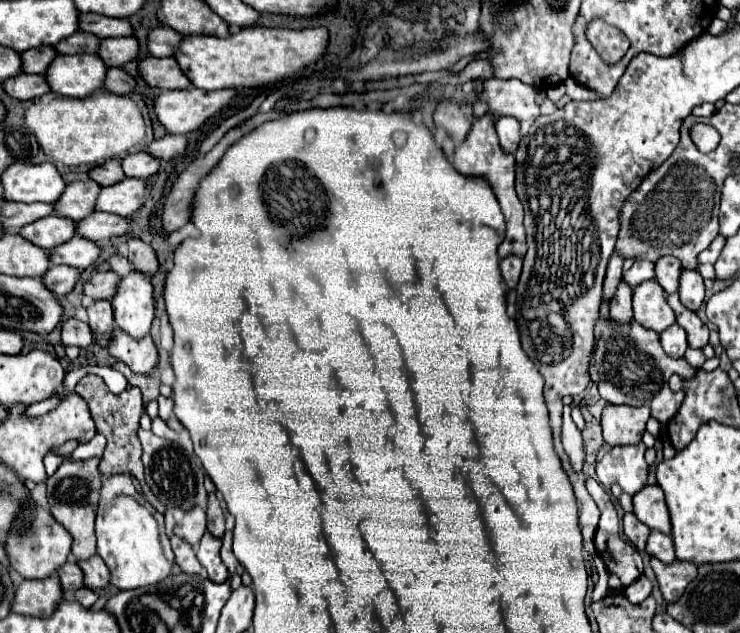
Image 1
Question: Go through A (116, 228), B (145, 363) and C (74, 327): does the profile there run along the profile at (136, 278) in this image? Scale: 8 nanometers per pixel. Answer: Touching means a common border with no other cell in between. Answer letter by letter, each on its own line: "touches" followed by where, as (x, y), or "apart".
A: apart
B: touches (129, 333)
C: apart

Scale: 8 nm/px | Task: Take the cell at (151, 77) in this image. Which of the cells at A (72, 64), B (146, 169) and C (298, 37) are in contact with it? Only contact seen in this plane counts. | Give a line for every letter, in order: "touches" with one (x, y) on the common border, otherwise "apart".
A: apart
B: apart
C: touches (182, 70)

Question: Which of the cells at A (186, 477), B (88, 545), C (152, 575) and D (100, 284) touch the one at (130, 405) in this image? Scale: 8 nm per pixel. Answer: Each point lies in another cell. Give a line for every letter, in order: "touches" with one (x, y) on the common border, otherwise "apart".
A: touches (143, 467)
B: touches (98, 468)
C: touches (120, 473)
D: apart

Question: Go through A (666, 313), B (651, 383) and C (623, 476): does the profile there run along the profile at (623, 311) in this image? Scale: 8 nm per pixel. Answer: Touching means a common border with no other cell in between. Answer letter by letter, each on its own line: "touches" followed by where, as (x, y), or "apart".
A: touches (631, 303)
B: touches (619, 321)
C: apart

